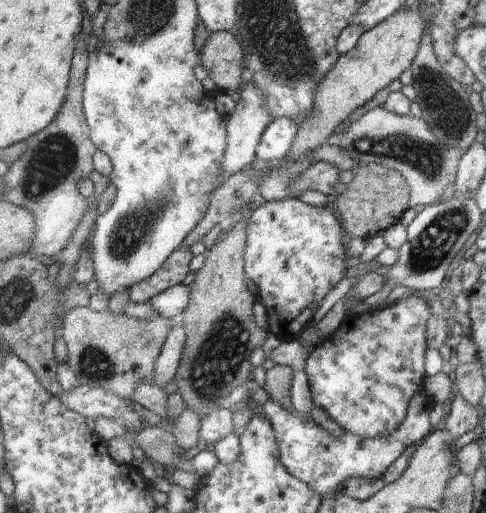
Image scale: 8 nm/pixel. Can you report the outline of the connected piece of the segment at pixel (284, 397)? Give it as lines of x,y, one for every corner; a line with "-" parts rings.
275,364
266,372
266,377
264,388
270,394
270,398
284,405
288,411
292,411
295,408
293,401
294,367

